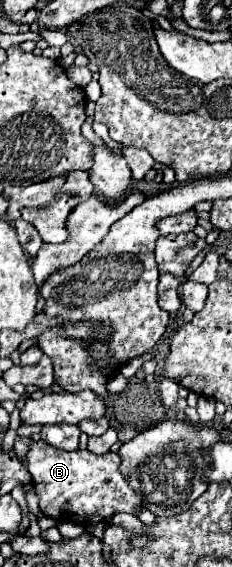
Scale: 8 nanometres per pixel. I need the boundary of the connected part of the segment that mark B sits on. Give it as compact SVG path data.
M38 440L32 442L24 466L32 474L32 484L40 498L40 510L56 522L90 526L104 522L118 512L138 514L142 510L138 494L128 486L124 474L120 472L120 456L116 452L106 452L102 456L96 456L90 450L66 452Z

